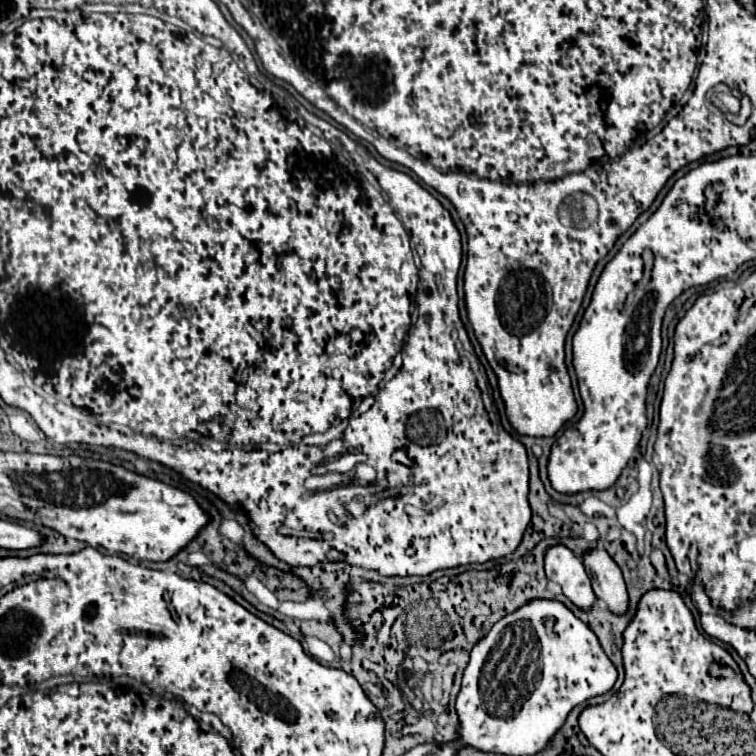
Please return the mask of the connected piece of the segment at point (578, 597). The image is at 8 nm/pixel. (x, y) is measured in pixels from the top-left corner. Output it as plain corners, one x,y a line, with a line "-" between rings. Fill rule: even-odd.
553,545
545,553
545,573
547,579
561,585
567,599
571,599
577,607
589,609
597,599
589,575
583,569
583,563
571,549
565,545

